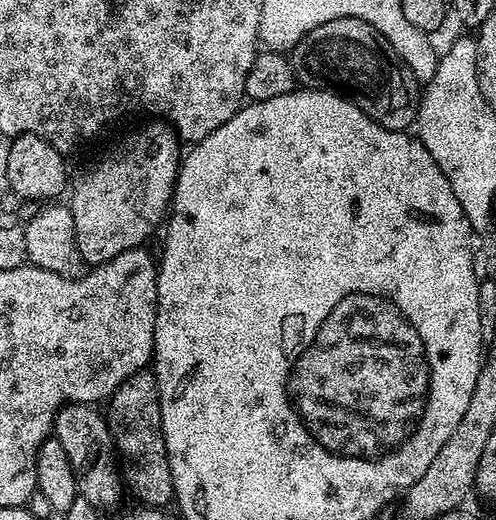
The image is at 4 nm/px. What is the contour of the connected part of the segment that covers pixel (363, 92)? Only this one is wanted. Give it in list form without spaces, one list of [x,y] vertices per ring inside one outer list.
[[[334,18],[334,22],[326,22],[310,34],[306,34],[290,50],[292,69],[296,75],[297,85],[305,88],[317,88],[323,92],[333,92],[350,102],[354,102],[374,122],[378,122],[386,130],[395,132],[408,132],[415,125],[416,115],[420,109],[420,97],[422,95],[422,84],[414,78],[410,66],[398,58],[398,54],[366,22],[358,18]]]

